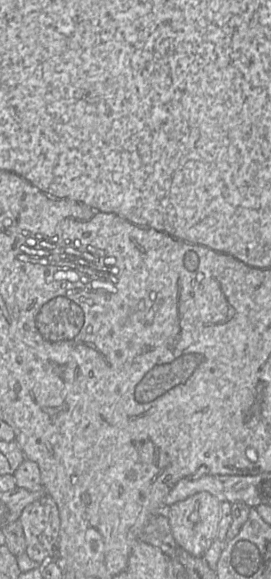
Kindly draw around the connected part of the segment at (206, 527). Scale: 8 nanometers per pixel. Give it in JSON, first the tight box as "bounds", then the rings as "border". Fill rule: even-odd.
{"bounds":[164,491,220,557],"border":[[[202,491],[167,506],[164,513],[178,546],[202,557],[217,538],[220,504],[215,496]]]}

